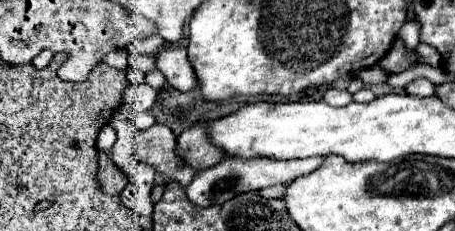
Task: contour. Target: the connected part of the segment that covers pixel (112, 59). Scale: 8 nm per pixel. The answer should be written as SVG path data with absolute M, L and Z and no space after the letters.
M117 49L117 51L109 53L109 55L105 55L103 63L111 65L111 67L117 67L117 69L127 69L129 67L127 59L129 59L129 51L127 49Z

